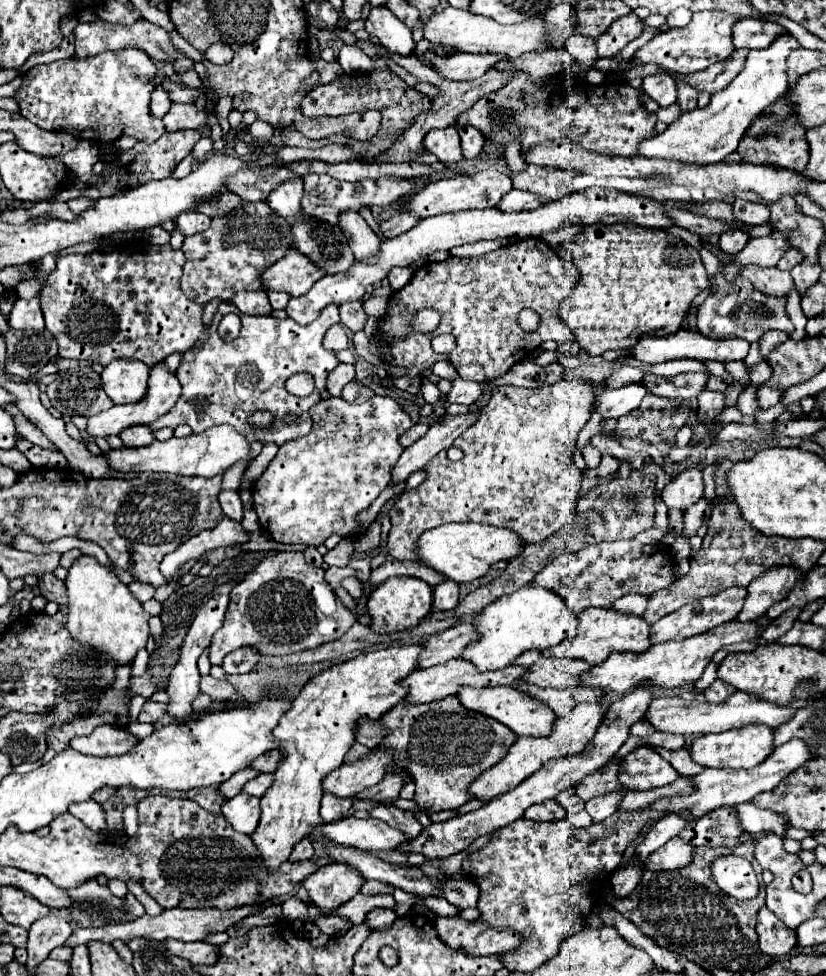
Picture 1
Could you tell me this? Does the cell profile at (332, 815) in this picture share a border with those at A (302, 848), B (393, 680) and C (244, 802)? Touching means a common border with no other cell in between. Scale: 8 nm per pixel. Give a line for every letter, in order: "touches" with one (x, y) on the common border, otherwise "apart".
A: apart
B: touches (320, 807)
C: apart

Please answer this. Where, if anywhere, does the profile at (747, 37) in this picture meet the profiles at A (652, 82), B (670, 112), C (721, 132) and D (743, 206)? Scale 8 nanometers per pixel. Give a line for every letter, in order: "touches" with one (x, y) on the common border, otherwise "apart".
A: apart
B: apart
C: touches (770, 45)
D: apart

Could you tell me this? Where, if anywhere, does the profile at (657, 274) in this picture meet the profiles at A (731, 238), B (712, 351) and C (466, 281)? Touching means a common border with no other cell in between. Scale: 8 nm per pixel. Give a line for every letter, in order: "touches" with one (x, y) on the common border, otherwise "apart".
A: apart
B: touches (655, 335)
C: touches (565, 298)

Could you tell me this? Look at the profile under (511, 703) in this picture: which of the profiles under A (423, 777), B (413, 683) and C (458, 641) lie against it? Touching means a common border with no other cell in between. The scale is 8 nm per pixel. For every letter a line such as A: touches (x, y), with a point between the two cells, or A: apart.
A: touches (485, 715)
B: touches (483, 687)
C: apart

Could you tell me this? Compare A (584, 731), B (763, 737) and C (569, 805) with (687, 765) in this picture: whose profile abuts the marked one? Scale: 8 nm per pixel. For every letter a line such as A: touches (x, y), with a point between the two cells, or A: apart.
A: apart
B: touches (693, 758)
C: apart

